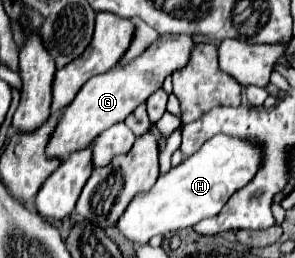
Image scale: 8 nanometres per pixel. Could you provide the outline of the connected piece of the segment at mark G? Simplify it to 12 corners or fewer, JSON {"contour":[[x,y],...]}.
{"contour":[[160,36],[98,74],[64,108],[46,152],[64,160],[124,122],[190,60]]}

